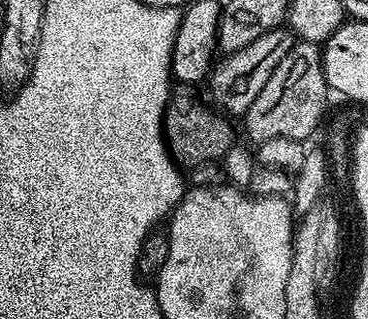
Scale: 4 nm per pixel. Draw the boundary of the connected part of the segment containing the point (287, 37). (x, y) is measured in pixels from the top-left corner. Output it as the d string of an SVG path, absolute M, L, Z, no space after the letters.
M282 27L267 31L267 35L259 35L259 39L255 39L255 43L247 43L247 47L222 56L207 78L209 93L213 96L214 101L212 104L218 110L228 114L230 118L240 118L251 107L251 103L255 103L255 95L259 95L259 91L263 91L263 83L267 83L267 79L271 79L271 71L275 71L275 67L279 67L279 63L289 54L294 43L295 38L292 32L288 28Z

